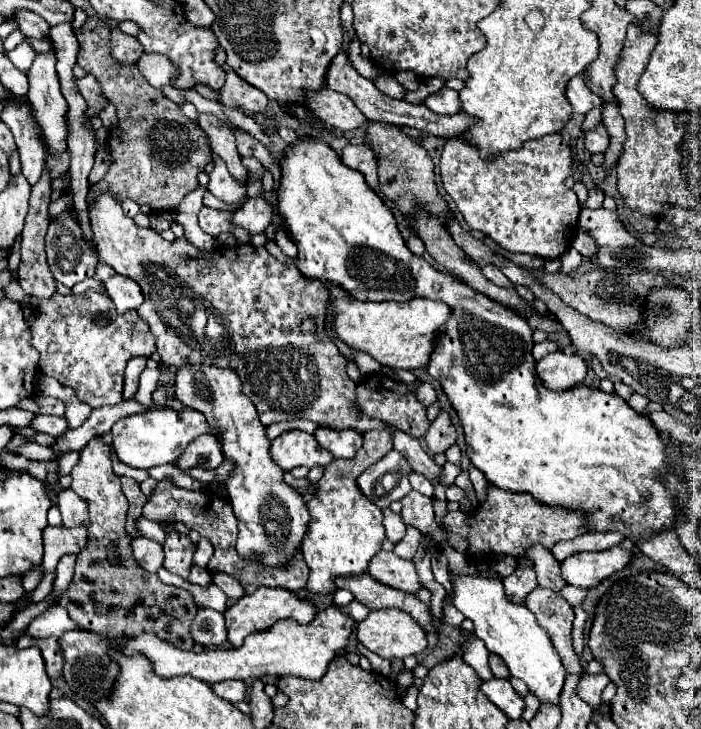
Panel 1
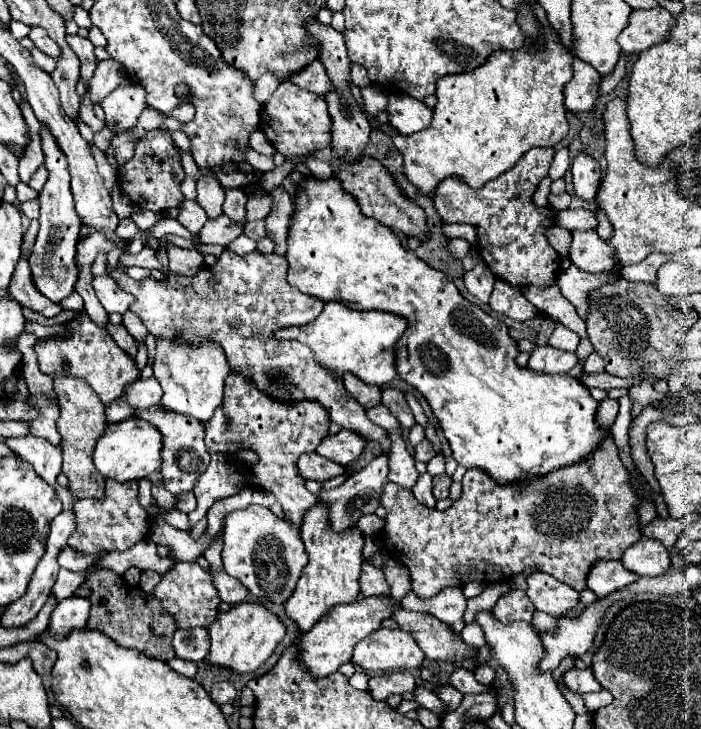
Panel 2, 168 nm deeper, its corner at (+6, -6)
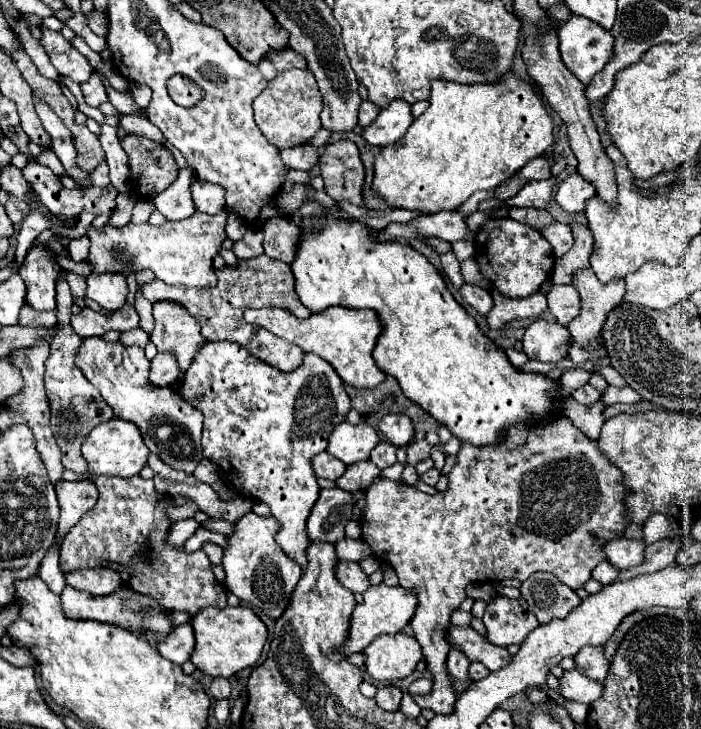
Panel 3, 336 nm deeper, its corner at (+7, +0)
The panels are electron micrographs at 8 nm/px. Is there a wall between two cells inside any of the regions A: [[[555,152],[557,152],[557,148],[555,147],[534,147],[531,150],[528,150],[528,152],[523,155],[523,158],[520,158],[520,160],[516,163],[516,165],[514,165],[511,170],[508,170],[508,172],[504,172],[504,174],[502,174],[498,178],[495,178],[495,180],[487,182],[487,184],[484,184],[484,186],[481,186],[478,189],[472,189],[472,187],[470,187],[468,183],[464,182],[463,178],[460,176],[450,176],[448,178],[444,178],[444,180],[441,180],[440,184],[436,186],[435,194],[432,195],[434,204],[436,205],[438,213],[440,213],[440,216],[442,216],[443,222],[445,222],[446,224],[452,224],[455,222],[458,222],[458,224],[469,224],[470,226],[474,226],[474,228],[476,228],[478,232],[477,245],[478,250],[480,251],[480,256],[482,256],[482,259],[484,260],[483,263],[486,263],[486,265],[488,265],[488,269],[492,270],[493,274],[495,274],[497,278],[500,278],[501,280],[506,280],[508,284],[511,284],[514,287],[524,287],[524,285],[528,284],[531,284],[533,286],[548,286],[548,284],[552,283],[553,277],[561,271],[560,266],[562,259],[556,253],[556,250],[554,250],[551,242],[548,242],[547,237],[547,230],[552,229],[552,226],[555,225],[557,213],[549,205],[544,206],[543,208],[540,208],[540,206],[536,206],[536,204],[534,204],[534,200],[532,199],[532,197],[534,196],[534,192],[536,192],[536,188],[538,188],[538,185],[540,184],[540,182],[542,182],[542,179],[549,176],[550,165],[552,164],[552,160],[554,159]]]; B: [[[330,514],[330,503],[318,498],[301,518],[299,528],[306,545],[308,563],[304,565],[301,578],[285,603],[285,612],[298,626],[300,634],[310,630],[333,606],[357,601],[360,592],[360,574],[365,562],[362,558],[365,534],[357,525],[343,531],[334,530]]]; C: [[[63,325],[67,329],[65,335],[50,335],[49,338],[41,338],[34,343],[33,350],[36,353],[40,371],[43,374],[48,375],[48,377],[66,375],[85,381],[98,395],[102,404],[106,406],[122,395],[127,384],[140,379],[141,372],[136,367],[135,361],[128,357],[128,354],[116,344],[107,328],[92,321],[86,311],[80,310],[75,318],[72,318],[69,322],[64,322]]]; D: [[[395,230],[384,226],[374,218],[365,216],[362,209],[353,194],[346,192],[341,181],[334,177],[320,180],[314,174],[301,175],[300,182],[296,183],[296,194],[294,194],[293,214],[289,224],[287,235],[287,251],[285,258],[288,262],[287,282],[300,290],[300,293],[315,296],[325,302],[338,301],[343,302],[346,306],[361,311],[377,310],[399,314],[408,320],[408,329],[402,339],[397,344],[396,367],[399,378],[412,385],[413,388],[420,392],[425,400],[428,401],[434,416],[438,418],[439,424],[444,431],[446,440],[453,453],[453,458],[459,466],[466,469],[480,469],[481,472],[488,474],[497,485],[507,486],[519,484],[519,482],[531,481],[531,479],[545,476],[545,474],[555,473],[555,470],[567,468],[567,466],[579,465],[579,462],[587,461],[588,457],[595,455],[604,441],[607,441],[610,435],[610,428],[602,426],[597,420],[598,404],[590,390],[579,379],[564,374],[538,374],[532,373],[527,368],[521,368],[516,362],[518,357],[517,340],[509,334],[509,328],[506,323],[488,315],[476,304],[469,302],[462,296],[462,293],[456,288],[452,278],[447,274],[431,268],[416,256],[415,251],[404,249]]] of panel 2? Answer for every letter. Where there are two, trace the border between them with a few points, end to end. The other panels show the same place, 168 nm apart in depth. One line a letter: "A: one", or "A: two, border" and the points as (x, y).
A: one
B: one
C: one
D: one

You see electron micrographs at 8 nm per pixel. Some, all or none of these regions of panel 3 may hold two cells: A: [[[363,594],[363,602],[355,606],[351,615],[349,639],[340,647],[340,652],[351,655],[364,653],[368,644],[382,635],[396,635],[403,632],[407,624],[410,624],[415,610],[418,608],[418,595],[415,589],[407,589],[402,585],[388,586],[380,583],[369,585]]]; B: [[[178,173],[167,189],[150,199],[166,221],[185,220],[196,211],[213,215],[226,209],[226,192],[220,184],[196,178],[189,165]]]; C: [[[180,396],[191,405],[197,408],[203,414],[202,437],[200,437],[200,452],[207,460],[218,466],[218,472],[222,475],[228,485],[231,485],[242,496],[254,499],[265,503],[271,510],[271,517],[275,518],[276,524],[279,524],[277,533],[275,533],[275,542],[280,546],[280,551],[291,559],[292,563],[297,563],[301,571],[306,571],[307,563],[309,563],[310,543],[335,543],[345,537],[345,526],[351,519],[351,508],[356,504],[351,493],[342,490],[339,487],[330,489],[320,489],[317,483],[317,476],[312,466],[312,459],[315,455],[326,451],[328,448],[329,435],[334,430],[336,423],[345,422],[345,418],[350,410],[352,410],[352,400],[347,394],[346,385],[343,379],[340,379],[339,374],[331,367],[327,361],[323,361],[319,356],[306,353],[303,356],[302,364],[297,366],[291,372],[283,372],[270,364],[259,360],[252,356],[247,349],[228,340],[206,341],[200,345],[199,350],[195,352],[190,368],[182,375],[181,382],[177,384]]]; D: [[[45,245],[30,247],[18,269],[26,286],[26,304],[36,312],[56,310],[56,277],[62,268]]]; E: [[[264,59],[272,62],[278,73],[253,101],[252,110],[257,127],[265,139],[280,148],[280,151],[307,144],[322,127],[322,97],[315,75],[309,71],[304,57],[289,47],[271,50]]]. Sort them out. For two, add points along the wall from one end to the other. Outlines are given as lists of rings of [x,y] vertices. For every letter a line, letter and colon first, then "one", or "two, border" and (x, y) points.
A: one
B: two, border (196, 178), (189, 186), (190, 196), (196, 210)
C: two, border (320, 489), (318, 497), (306, 518), (305, 531), (310, 542)
D: one
E: two, border (306, 67), (291, 68), (278, 72)

